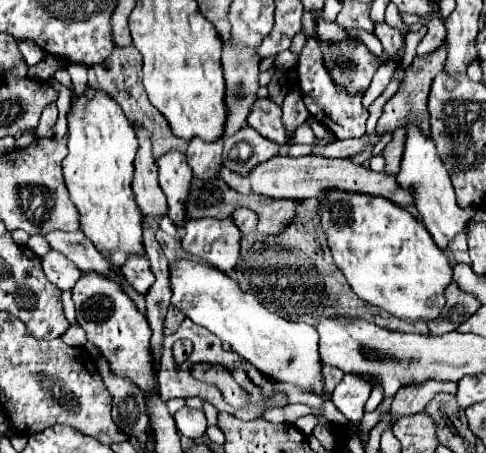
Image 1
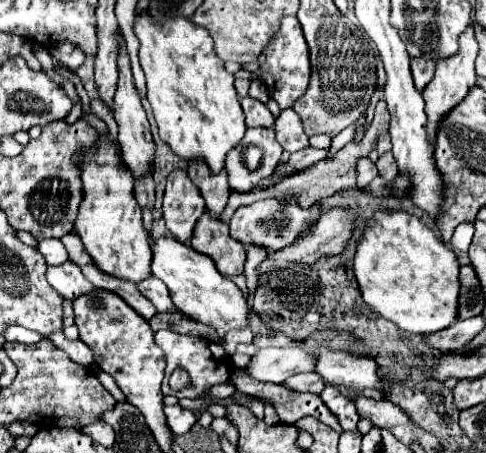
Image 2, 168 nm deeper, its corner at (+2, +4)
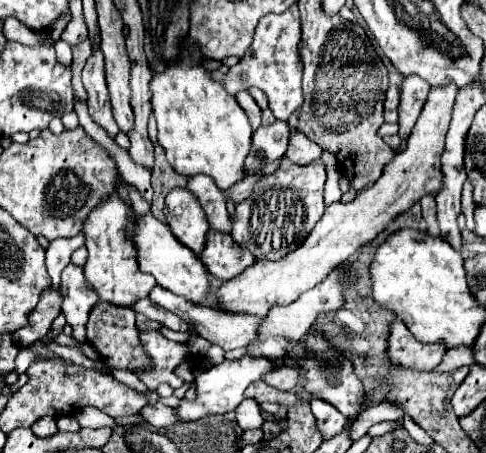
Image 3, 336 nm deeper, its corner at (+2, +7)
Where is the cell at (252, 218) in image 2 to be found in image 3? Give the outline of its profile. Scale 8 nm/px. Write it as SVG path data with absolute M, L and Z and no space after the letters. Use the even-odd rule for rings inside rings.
M287 158L281 160L277 172L265 176L259 184L259 192L249 200L235 206L235 214L231 216L231 238L241 246L253 252L255 258L279 260L281 256L295 250L311 232L315 222L325 212L323 190L325 190L327 170L323 160L313 160L307 166L299 166ZM275 180L289 180L289 186L275 186Z

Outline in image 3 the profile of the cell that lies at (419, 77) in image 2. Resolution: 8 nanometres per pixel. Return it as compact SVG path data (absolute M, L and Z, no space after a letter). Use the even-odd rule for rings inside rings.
M405 76L401 84L401 106L399 106L399 136L407 138L411 128L415 126L419 112L427 100L429 84L419 80L419 76Z

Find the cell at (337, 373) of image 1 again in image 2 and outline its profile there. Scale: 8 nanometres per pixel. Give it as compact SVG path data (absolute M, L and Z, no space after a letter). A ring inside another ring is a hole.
M299 373L299 375L293 375L289 379L283 381L285 387L293 389L293 391L309 391L309 393L321 393L323 391L323 381L319 379L319 375L313 373Z

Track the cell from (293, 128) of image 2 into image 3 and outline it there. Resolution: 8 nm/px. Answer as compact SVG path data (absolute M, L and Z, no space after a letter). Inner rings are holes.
M291 130L289 132L289 148L287 148L285 156L289 160L293 160L295 164L309 164L311 160L321 156L321 148L315 142L307 140L307 136L303 136L303 132Z

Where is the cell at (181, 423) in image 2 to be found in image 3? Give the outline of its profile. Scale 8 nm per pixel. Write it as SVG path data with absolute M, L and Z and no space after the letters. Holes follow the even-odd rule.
M163 402L147 404L147 406L141 410L141 414L143 414L143 418L147 420L147 424L151 424L151 426L155 426L155 428L169 428L169 426L179 424L179 416L175 416L175 408L165 406Z

